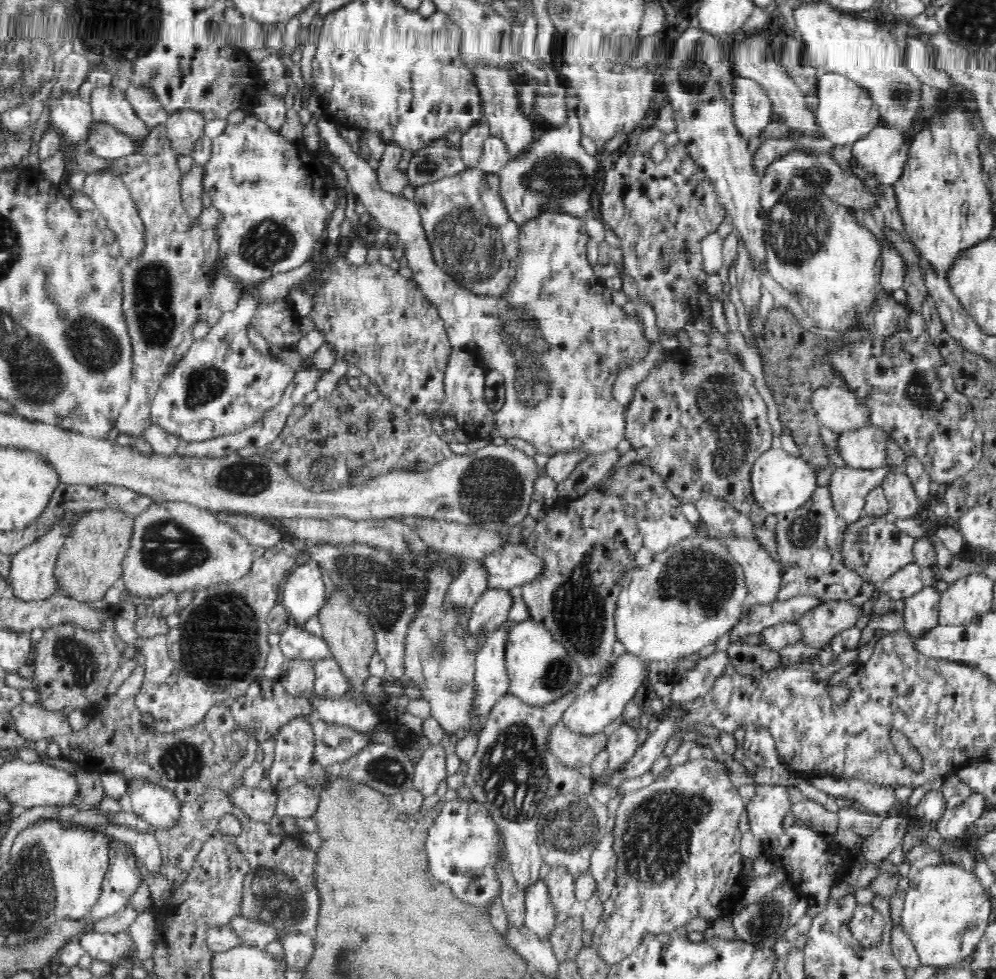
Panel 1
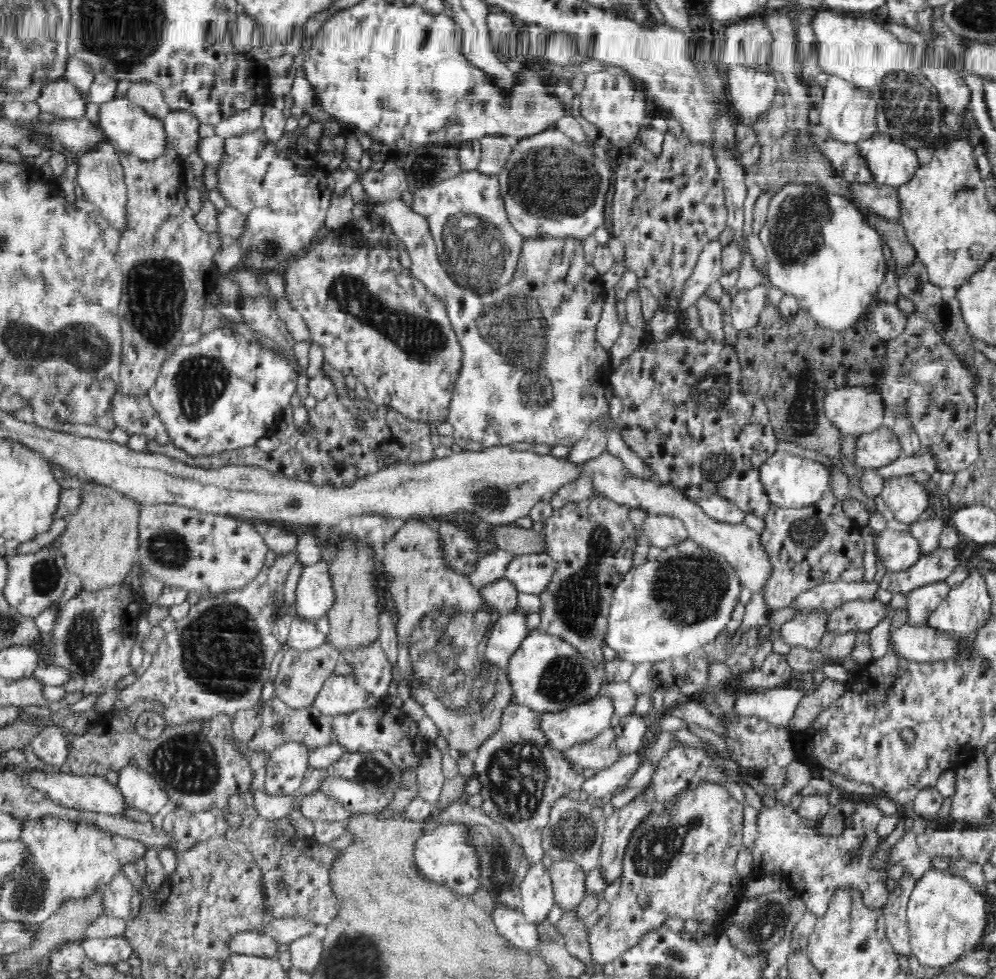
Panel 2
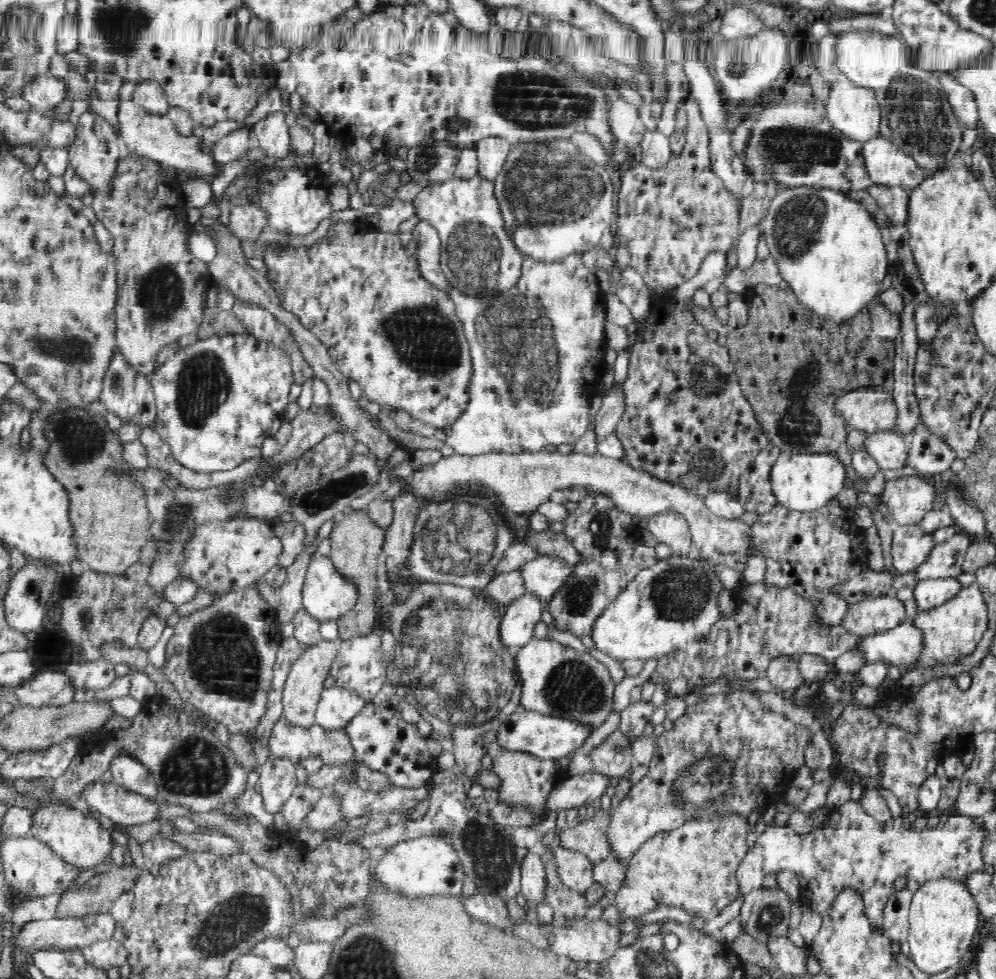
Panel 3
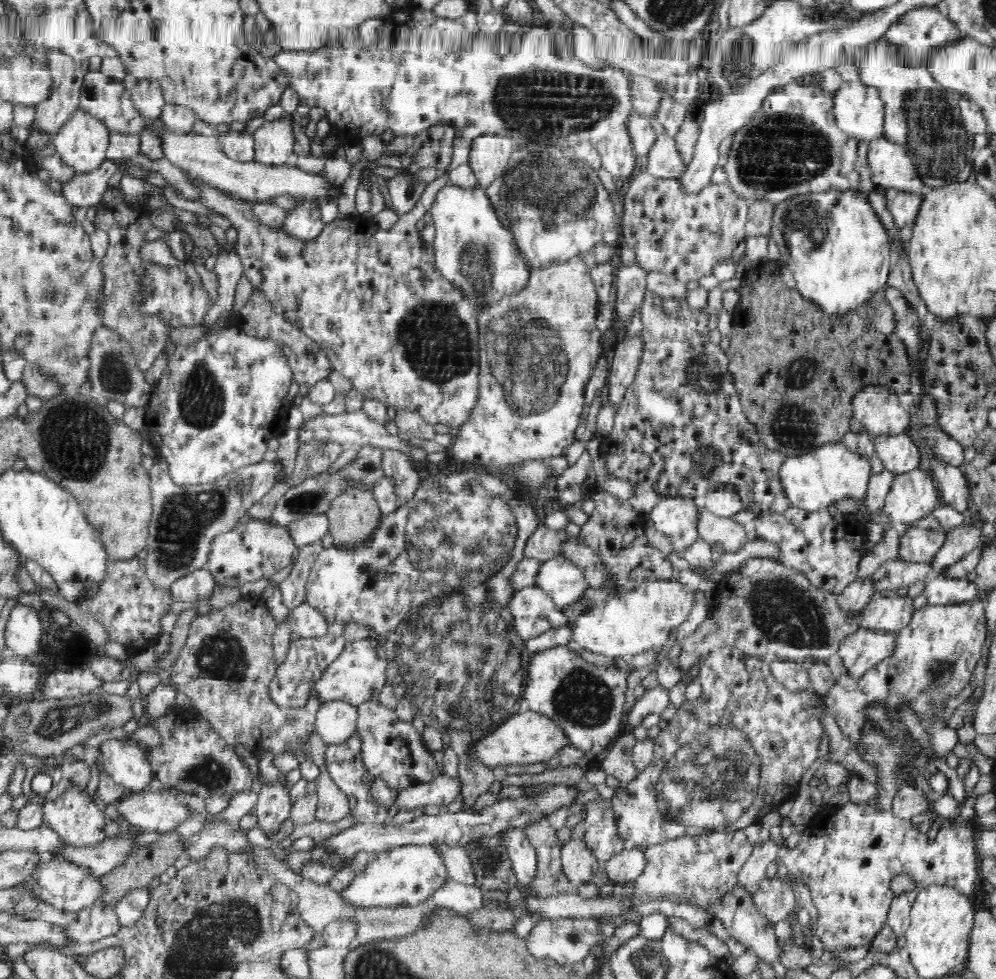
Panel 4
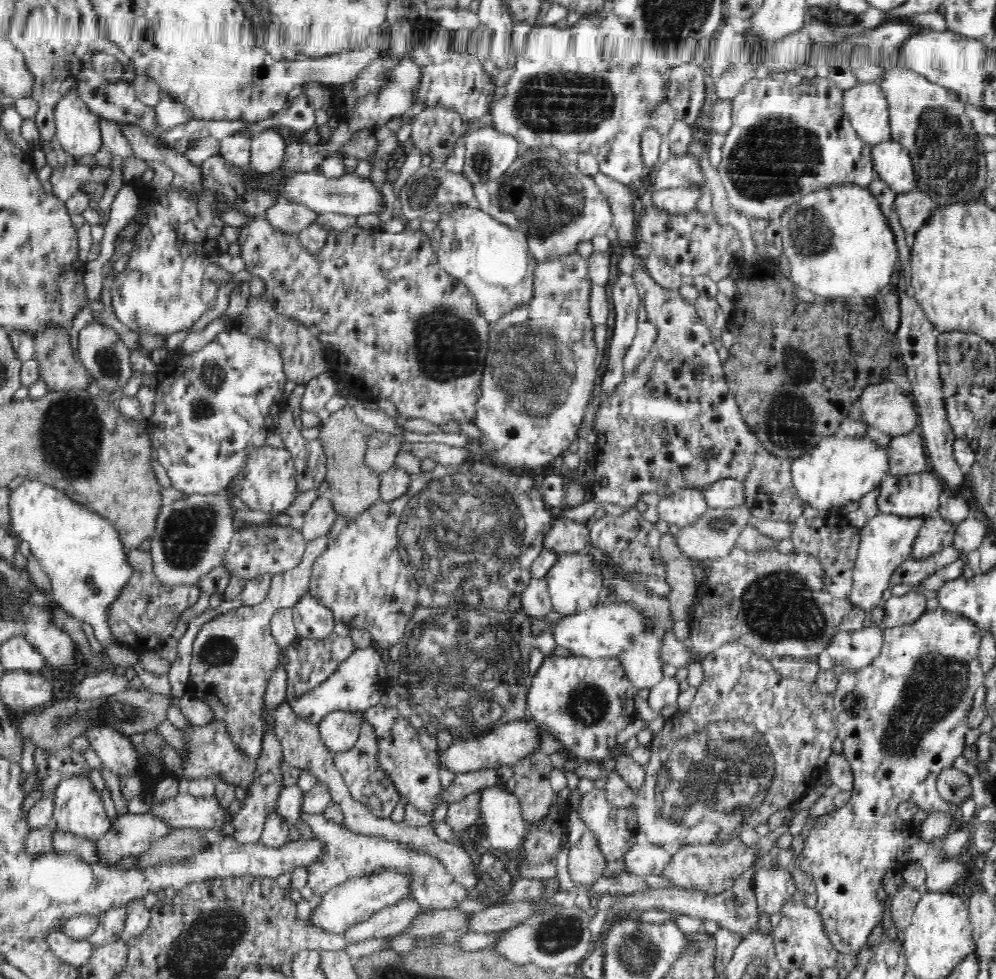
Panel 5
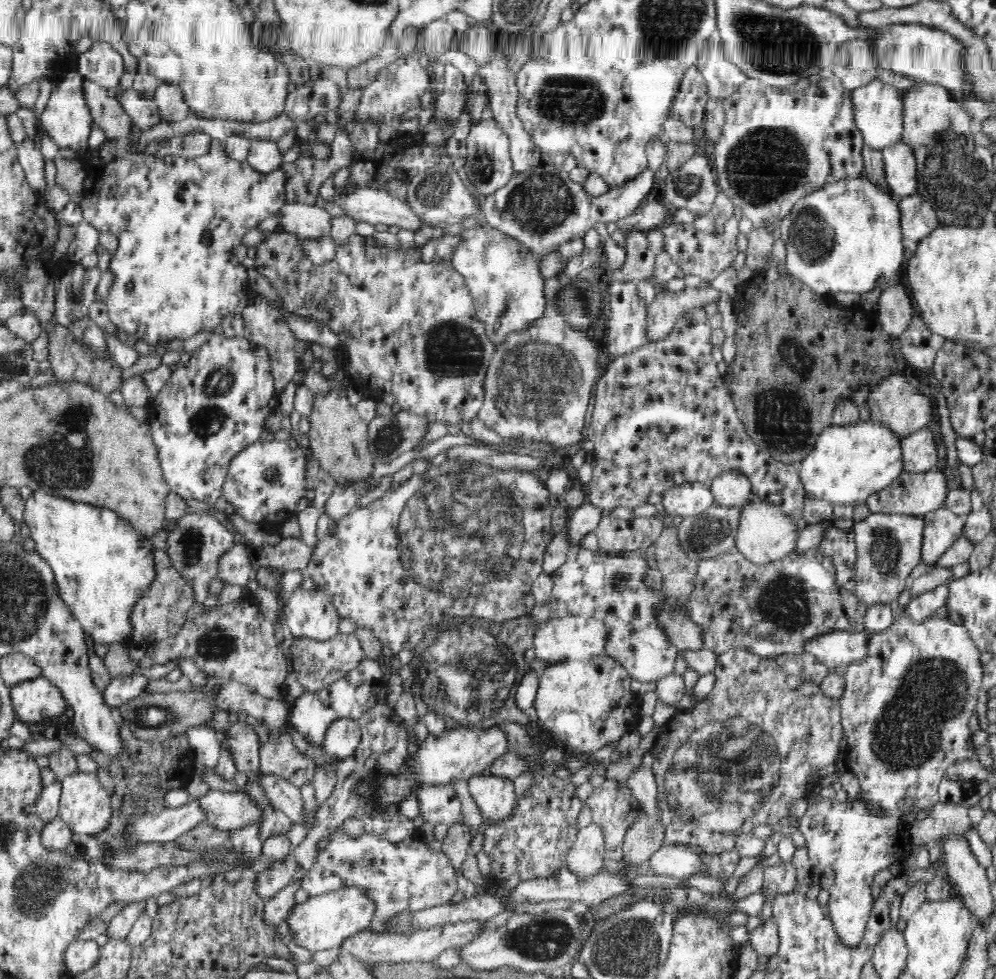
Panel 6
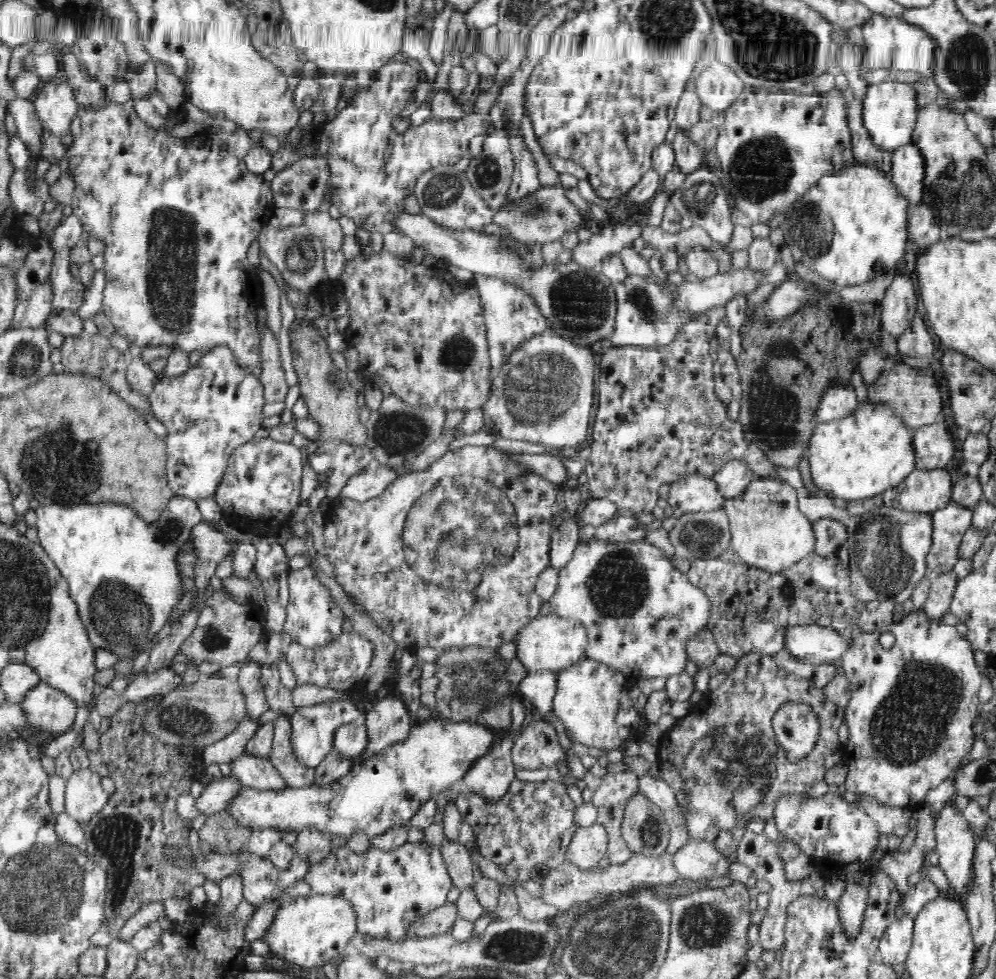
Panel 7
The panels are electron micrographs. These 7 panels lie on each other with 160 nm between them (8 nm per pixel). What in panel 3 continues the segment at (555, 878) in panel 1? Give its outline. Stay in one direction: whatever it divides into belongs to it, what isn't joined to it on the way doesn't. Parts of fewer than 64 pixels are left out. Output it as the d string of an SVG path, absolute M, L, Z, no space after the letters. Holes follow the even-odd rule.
M558 847L556 852L553 852L552 861L556 867L558 879L565 889L585 897L590 885L594 883L593 864L588 857L581 852L572 852Z

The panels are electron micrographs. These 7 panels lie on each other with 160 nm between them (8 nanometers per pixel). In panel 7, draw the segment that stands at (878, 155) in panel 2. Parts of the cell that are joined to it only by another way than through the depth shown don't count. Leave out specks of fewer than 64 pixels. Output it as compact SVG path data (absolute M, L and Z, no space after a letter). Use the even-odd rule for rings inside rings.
M913 143L890 150L892 166L887 177L910 205L918 204L923 197L924 159Z

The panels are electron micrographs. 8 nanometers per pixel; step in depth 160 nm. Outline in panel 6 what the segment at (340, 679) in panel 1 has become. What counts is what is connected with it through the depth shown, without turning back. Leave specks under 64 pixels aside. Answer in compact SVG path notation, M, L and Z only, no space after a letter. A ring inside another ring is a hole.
M350 717L337 718L324 733L321 746L331 757L339 760L350 756L359 745L361 726Z

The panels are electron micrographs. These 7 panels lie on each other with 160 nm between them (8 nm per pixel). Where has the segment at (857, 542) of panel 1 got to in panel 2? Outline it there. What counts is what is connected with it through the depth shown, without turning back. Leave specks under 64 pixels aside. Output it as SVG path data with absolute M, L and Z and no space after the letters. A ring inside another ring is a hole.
M888 527L880 530L880 534L874 538L874 554L887 572L900 572L910 568L921 558L920 546L910 530L898 531Z

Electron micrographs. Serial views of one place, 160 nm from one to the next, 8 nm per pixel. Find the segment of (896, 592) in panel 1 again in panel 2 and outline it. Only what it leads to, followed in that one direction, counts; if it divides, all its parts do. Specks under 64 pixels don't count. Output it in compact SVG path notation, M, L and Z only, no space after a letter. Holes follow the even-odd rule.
M938 548L930 555L921 556L910 568L900 572L887 572L881 579L878 588L907 595L912 590L944 581L954 569L960 565L957 549L944 550Z

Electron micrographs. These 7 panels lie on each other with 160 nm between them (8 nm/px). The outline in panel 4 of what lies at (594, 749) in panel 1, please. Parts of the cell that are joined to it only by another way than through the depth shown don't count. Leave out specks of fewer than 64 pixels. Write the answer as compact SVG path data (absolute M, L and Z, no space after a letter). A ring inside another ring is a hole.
M632 732L618 734L608 746L608 752L602 760L602 770L610 777L617 778L622 784L627 784L636 778L638 774L632 760L632 748L636 744L636 738Z

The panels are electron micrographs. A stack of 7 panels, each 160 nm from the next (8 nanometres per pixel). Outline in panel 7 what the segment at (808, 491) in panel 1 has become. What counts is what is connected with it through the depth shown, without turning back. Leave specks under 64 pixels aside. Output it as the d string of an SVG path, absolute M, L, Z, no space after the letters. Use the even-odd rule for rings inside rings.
M870 402L860 404L859 410L853 416L841 420L824 422L815 427L815 432L809 441L808 466L814 486L820 490L820 495L825 495L840 500L860 500L860 498L874 498L889 489L894 489L901 484L914 467L913 432L904 427L904 421L893 416L887 407L872 406Z

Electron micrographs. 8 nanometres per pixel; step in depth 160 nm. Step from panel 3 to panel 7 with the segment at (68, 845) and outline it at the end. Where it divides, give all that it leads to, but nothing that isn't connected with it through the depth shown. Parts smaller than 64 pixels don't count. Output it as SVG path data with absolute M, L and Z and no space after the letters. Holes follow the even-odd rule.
M78 769L65 779L65 813L80 826L86 826L102 812L109 800L102 777L93 770Z

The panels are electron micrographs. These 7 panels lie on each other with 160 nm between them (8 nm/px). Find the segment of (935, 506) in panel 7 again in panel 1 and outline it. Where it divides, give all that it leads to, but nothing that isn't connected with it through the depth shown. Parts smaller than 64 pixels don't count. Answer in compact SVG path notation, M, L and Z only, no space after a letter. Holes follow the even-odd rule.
M895 469L888 472L879 486L889 502L889 508L895 519L914 518L920 509L919 502L910 478L903 471Z

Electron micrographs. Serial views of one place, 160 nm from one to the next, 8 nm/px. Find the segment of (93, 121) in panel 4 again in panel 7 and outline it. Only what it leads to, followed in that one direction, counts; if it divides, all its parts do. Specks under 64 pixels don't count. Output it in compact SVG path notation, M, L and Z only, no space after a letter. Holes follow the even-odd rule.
M63 78L41 86L33 100L41 128L56 138L72 135L72 122L78 116L79 102L70 83Z

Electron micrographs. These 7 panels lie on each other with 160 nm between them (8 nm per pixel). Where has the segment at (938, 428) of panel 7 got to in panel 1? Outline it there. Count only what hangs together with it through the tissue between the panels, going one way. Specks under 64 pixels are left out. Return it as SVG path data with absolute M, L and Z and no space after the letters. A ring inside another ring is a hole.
M870 424L838 434L836 444L838 455L851 468L872 470L888 467L898 470L900 464L906 464L904 454L892 437Z

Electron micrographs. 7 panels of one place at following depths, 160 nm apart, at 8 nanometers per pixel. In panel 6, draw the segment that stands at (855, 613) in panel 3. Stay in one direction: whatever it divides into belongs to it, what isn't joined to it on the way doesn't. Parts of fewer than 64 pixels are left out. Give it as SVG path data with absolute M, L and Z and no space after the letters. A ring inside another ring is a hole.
M940 584L934 590L912 597L906 606L900 606L899 612L907 614L915 622L923 621L925 618L934 615L940 607L946 606L947 594L947 584Z

